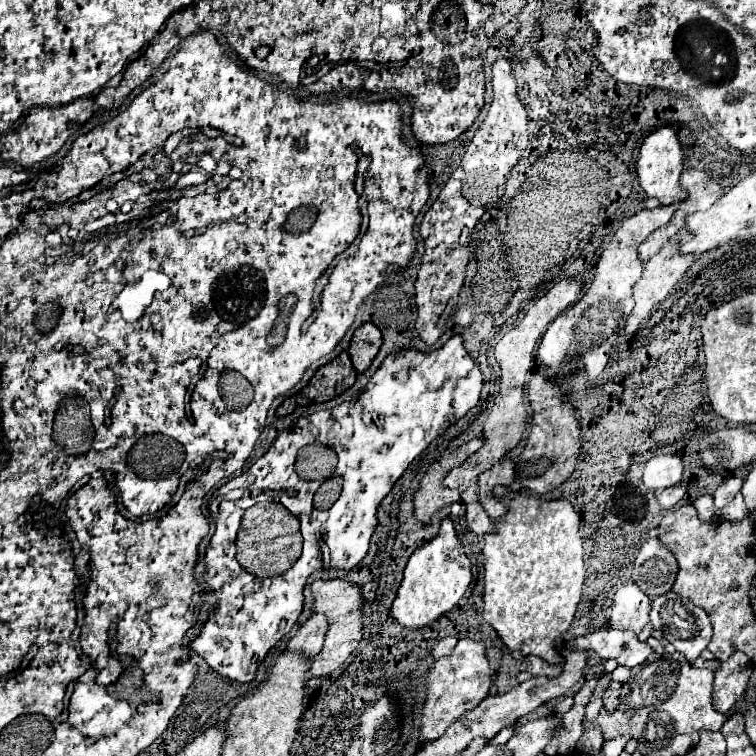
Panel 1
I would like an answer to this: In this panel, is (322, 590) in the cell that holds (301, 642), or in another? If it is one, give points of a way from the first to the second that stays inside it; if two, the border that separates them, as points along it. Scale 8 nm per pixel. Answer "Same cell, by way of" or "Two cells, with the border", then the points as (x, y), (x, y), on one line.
Two cells, with the border (311, 660), (315, 658), (315, 656), (317, 656), (317, 654), (321, 651), (328, 630), (328, 622), (326, 616), (321, 613), (313, 613)

